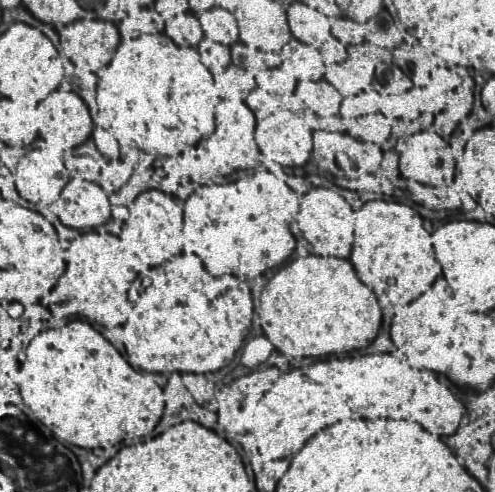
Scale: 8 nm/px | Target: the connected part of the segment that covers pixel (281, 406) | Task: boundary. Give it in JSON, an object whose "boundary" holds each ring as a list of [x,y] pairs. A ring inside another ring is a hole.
{"boundary":[[[391,353],[331,357],[285,371],[261,397],[253,435],[265,461],[293,457],[317,431],[349,417],[387,417],[419,423],[425,431],[449,437],[457,431],[465,407],[433,371],[413,369]]]}

